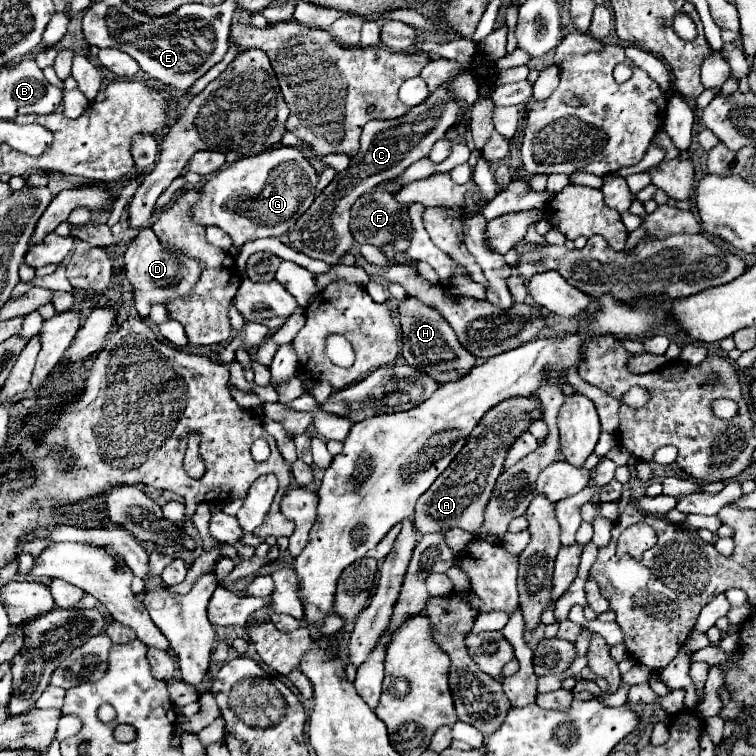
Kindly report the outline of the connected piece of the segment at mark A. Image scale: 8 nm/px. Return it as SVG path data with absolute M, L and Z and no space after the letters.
M516 396L492 406L482 416L482 420L472 430L462 450L458 452L458 456L450 462L450 466L436 478L436 482L416 502L414 524L418 532L428 534L428 532L448 530L454 526L470 534L480 532L488 500L492 496L496 478L502 474L504 460L512 446L512 440L516 440L522 432L528 430L532 422L530 414L536 408L536 404L538 404L536 396Z

